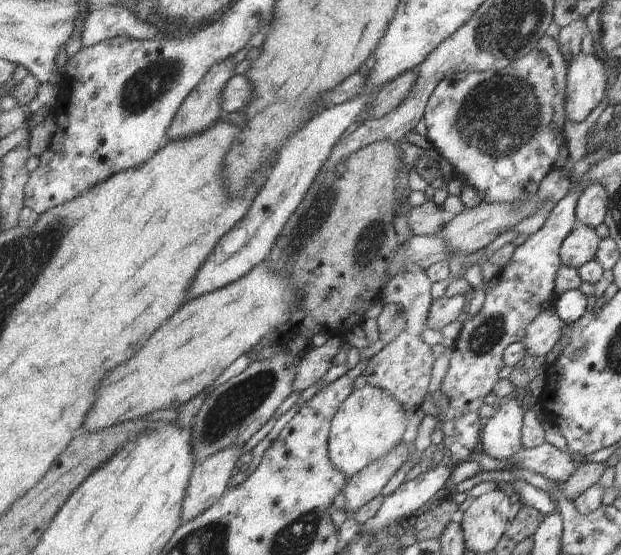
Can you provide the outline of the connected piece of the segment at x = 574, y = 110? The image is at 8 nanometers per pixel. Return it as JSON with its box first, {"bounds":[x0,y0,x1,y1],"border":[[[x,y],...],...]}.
{"bounds":[564,54,605,123],"border":[[[593,54],[571,57],[566,66],[564,117],[571,123],[581,123],[603,99],[605,69]]]}

